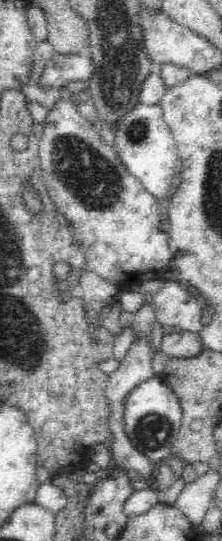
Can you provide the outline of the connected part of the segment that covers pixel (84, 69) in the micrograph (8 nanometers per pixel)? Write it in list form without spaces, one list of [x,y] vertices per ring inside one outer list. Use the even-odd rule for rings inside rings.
[[[55,53],[51,63],[45,67],[41,75],[40,85],[45,87],[67,86],[71,81],[91,81],[95,73],[95,62],[91,57],[83,55],[59,55]]]

